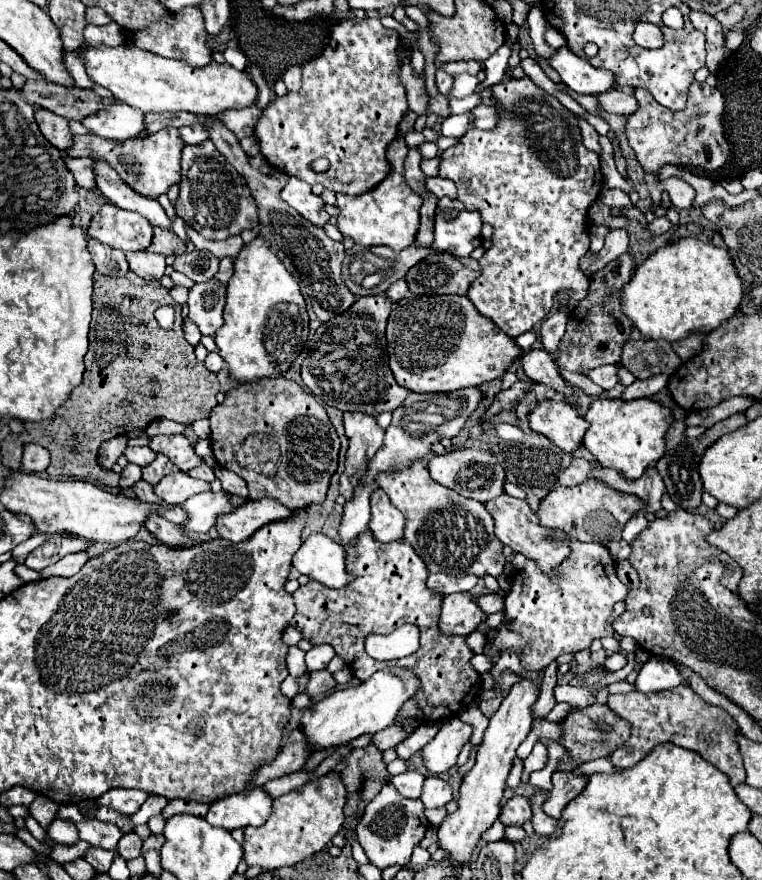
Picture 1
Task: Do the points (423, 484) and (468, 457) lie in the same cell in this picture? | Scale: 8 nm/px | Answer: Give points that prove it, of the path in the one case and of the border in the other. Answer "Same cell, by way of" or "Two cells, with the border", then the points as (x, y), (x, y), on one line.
Two cells, with the border (426, 464), (430, 476), (438, 484), (451, 488), (466, 498), (471, 498), (485, 504)

